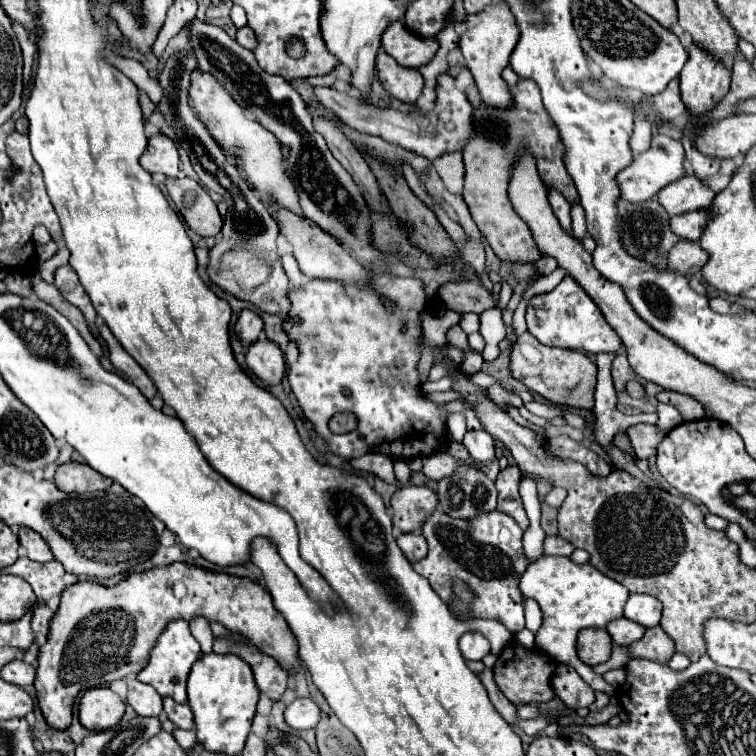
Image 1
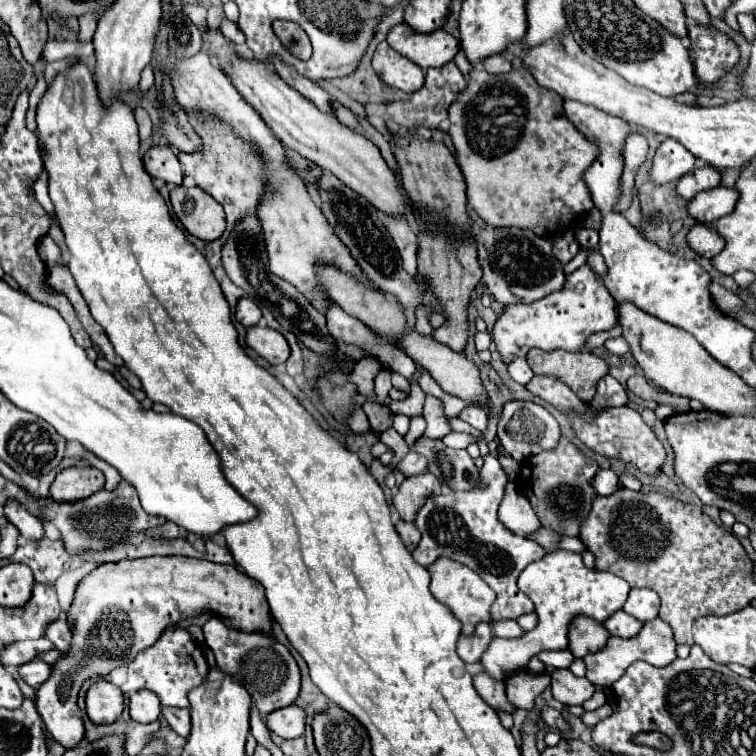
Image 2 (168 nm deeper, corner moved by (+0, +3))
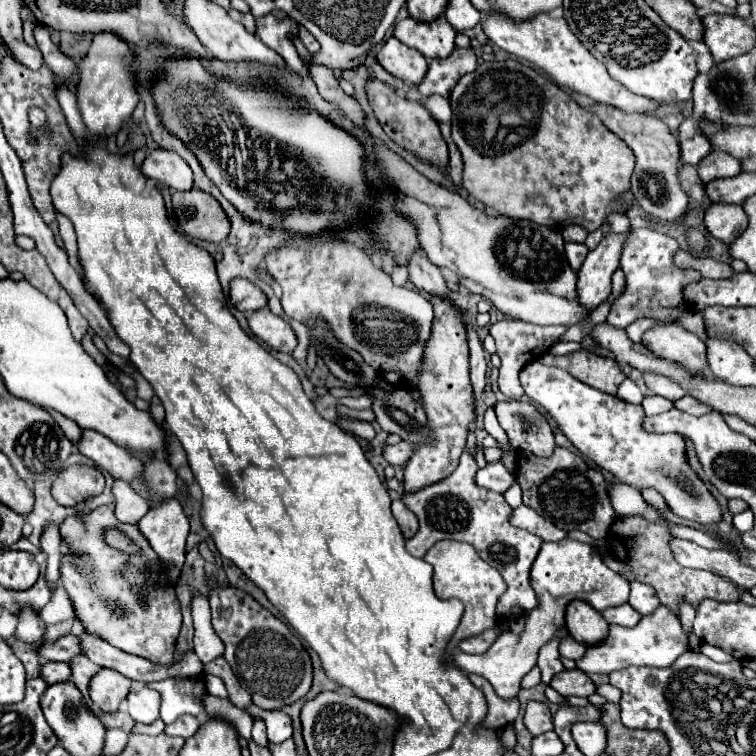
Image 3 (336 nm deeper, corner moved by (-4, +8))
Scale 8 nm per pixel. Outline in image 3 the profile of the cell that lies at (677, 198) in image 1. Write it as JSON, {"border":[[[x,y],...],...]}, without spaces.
{"border":[[[712,150],[700,164],[698,164],[698,176],[702,184],[708,184],[710,180],[716,178],[730,178],[740,174],[740,160],[728,156],[726,152]]]}

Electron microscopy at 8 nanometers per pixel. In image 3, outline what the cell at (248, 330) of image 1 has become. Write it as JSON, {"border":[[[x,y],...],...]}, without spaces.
{"border":[[[232,280],[230,302],[240,312],[256,312],[266,306],[266,296],[256,284],[248,284],[248,280]]]}

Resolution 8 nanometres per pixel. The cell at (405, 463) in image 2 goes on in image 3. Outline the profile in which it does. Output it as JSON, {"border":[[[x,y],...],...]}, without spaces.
{"border":[[[404,440],[394,444],[394,446],[386,446],[384,448],[384,458],[392,466],[406,466],[406,462],[412,458],[412,454],[414,454],[414,446],[404,442]]]}

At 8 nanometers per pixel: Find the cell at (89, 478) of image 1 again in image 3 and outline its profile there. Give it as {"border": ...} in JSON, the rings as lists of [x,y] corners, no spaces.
{"border":[[[68,466],[52,484],[52,496],[62,506],[76,506],[104,490],[104,476],[96,466]]]}

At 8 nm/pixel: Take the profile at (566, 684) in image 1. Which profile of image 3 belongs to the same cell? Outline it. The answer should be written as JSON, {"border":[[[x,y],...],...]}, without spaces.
{"border":[[[578,668],[576,670],[564,670],[564,672],[556,674],[552,678],[550,686],[556,692],[560,692],[562,696],[566,696],[566,698],[568,696],[584,696],[584,698],[588,698],[588,696],[592,696],[596,692],[594,682],[584,672],[580,672]]]}

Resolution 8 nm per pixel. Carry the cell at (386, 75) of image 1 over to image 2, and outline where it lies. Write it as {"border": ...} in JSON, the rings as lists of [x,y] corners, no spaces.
{"border":[[[382,41],[376,47],[372,57],[372,67],[386,85],[396,87],[400,91],[414,93],[424,85],[422,69],[404,55],[400,55],[398,51],[394,51],[386,41]]]}

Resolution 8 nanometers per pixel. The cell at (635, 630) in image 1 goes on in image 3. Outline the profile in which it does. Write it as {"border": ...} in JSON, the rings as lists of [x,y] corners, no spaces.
{"border":[[[630,604],[608,608],[602,616],[608,624],[618,624],[618,626],[634,626],[640,620],[640,614]]]}

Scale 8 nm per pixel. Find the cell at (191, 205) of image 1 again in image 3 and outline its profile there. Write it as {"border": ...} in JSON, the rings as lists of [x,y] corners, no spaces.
{"border":[[[198,188],[188,192],[174,192],[172,206],[180,228],[192,238],[222,242],[230,232],[228,216],[218,200],[206,192],[200,192]]]}

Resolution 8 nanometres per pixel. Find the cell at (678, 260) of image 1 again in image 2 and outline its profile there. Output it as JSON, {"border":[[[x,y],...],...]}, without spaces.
{"border":[[[696,223],[690,233],[688,233],[688,243],[690,247],[698,253],[698,255],[704,255],[708,259],[712,259],[714,255],[718,255],[726,241],[722,239],[722,235],[718,231],[714,231],[712,227],[704,225],[704,223]]]}

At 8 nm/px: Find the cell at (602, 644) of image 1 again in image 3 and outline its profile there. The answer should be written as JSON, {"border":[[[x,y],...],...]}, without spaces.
{"border":[[[574,600],[566,608],[566,630],[576,642],[594,646],[608,638],[610,626],[602,618],[602,614],[596,612],[590,604],[584,604],[582,600]]]}

